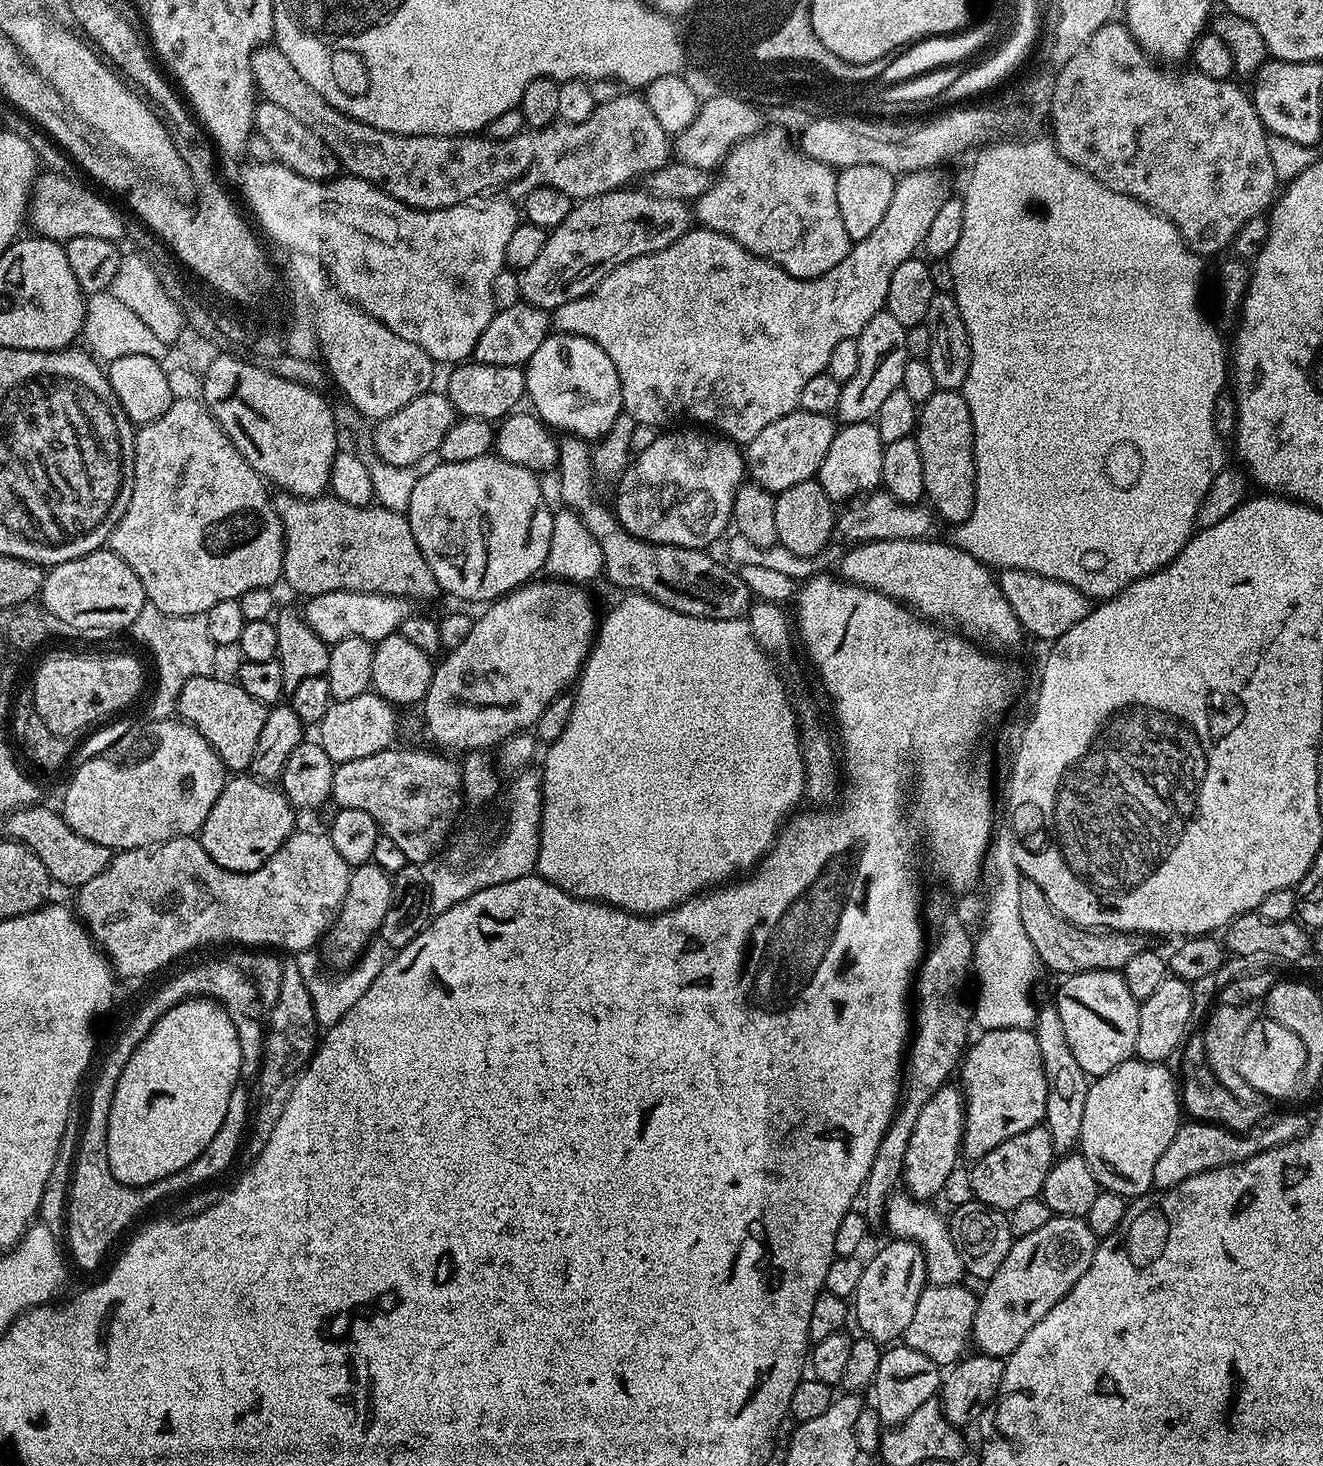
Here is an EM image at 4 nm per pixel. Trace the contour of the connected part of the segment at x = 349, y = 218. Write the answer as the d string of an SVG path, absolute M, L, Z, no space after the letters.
M248 162L245 165L245 168L240 172L240 188L244 191L244 196L248 199L248 204L252 207L257 222L264 227L264 232L270 239L277 240L282 247L288 248L287 250L292 252L310 254L310 258L318 258L318 262L322 262L322 266L328 272L328 277L336 285L336 289L347 300L353 300L363 312L370 314L390 330L394 330L394 334L398 334L398 338L406 338L406 342L415 342L419 348L426 350L426 354L432 357L433 361L464 362L475 353L478 338L482 338L482 330L486 330L486 326L490 326L492 317L498 311L492 301L492 283L494 278L498 278L500 272L505 271L506 245L508 245L510 234L514 234L518 223L518 208L517 205L516 208L512 205L515 203L511 199L484 198L479 202L459 204L442 210L422 210L398 202L398 198L386 194L380 188L375 188L370 182L359 180L357 176L344 174L339 178L311 180L296 174L294 170L290 170L277 162L271 164Z

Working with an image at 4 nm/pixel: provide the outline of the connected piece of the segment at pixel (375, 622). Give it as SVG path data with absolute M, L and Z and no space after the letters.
M323 592L311 597L305 604L308 605L302 608L304 620L310 630L329 646L342 642L342 638L366 638L375 642L397 635L402 622L406 622L406 618L414 612L413 605L399 596L373 592Z

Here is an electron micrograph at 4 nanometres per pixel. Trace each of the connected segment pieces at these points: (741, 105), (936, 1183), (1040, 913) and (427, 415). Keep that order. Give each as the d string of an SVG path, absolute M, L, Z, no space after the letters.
M723 95L712 96L705 104L703 101L696 109L694 122L690 122L686 130L675 133L674 156L679 163L709 170L717 169L728 157L728 152L734 145L761 131L760 113L762 112L757 105L741 100L739 96Z
M955 1083L943 1084L922 1106L910 1134L910 1146L906 1146L906 1162L902 1177L903 1187L908 1195L917 1200L931 1201L931 1196L939 1197L946 1186L946 1178L962 1160L964 1147L964 1094Z
M1021 879L1018 886L1018 914L1022 918L1026 938L1030 938L1030 946L1034 946L1041 965L1057 972L1060 978L1090 970L1123 970L1126 962L1130 962L1134 954L1146 947L1145 937L1134 932L1093 930L1071 924L1052 909L1050 902L1046 902L1046 894L1042 894L1038 882L1033 880Z
M429 390L418 398L406 402L402 410L390 414L385 420L379 421L372 432L370 446L390 466L420 466L428 455L439 453L442 438L446 438L446 430L456 419L456 408L448 401L443 391Z

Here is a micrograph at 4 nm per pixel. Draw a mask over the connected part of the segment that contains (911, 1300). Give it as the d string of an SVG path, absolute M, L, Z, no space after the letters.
M895 1238L885 1248L880 1248L869 1259L862 1270L862 1282L854 1297L854 1324L861 1328L867 1339L881 1346L891 1345L904 1335L918 1298L928 1284L926 1262L919 1244L912 1238Z

